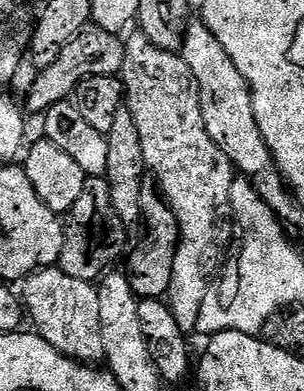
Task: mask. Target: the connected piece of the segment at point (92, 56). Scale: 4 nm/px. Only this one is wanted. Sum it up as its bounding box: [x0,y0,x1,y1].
[25,28,125,114]

